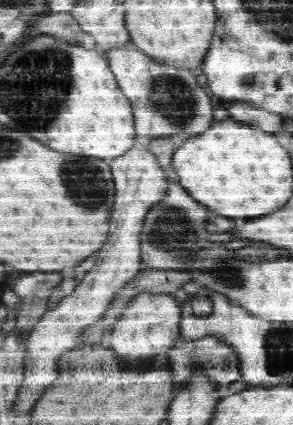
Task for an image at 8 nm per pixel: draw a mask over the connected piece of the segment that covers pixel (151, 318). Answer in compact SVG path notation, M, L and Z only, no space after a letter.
M140 292L132 296L116 321L111 334L112 348L126 358L132 358L134 364L140 360L150 360L150 356L168 352L179 343L182 335L180 323L182 309L176 295L172 292Z

